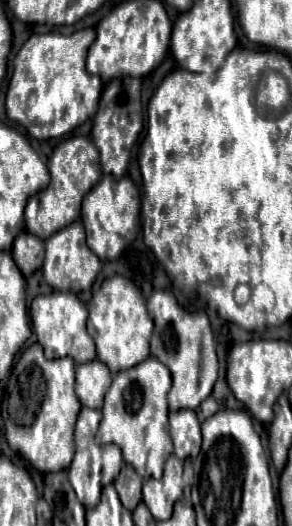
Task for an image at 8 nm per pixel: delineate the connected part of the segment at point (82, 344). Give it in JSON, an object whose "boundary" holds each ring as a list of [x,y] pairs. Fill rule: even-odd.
{"boundary":[[[53,292],[47,296],[37,296],[31,302],[29,314],[31,314],[33,330],[37,334],[39,344],[45,350],[47,360],[69,356],[75,360],[75,364],[85,364],[97,356],[93,338],[87,334],[87,328],[85,328],[88,318],[87,307],[75,294]]]}

